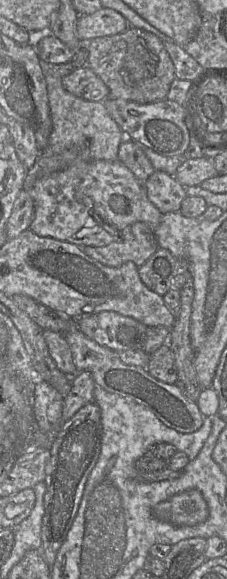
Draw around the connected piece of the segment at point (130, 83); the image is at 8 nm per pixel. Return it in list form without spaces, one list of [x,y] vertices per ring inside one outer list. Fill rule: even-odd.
[[[130,26],[126,31],[87,42],[88,67],[106,84],[109,97],[148,104],[166,99],[176,78],[164,43],[151,32]]]

